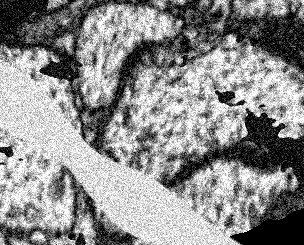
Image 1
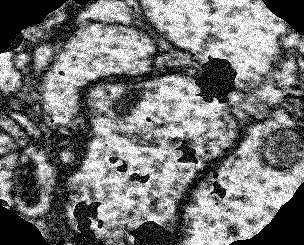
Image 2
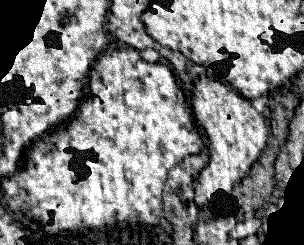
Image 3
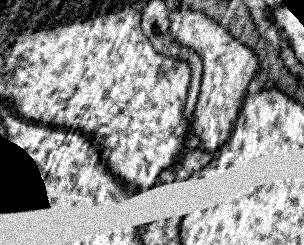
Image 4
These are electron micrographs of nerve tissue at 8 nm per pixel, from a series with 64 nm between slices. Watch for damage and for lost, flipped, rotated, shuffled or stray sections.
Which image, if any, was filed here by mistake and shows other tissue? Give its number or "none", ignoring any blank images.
none

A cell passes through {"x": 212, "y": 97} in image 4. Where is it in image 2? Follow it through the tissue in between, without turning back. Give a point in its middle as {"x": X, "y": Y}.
{"x": 91, "y": 54}

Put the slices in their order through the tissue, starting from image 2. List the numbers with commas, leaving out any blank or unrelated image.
2, 1, 3, 4

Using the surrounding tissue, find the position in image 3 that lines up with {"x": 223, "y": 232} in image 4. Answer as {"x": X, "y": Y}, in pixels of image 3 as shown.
{"x": 191, "y": 16}

